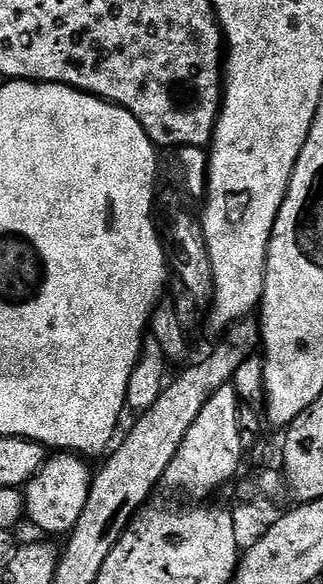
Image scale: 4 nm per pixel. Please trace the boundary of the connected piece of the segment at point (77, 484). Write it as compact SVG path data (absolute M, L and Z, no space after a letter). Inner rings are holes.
M55 454L48 459L42 470L25 486L25 516L32 520L43 532L70 533L75 527L77 518L81 518L81 510L85 510L85 502L89 502L92 469L87 469L88 461L78 454Z

